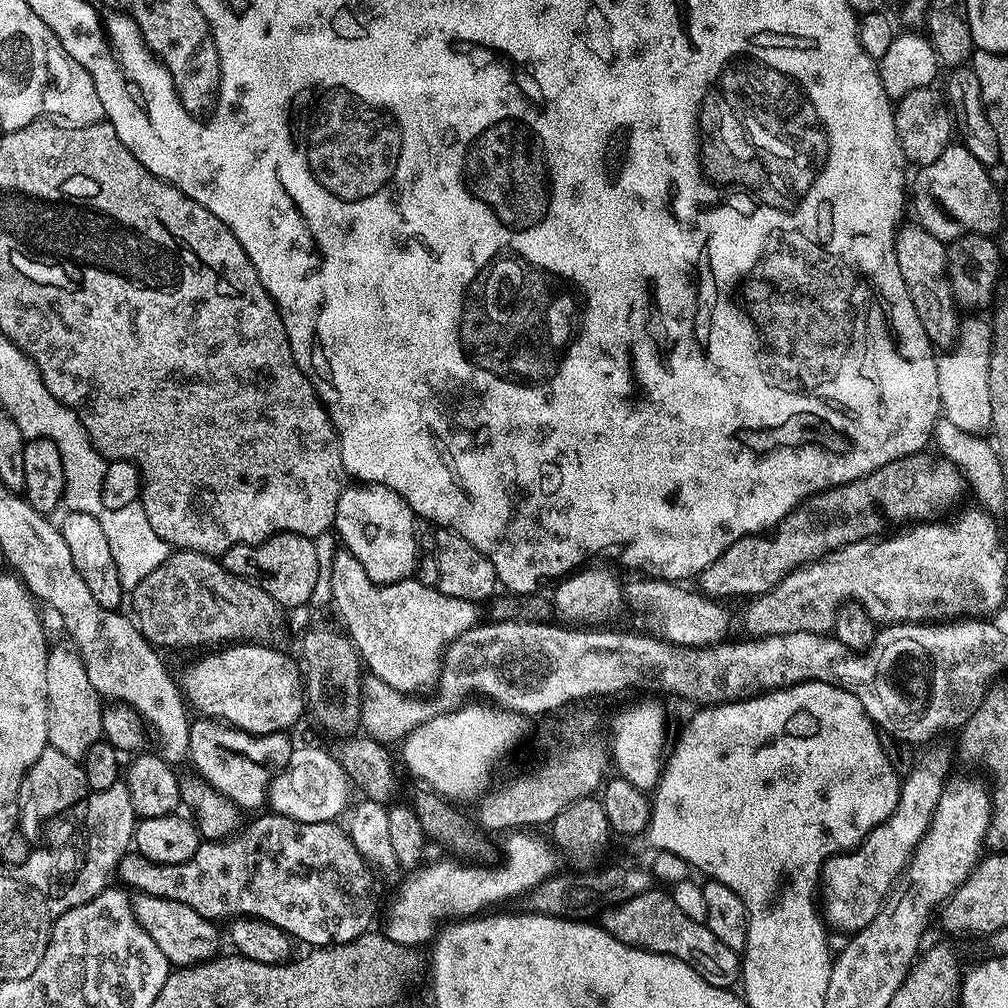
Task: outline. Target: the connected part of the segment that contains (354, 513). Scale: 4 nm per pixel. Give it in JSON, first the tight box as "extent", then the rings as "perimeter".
{"extent":[335,482,418,584],"perimeter":[[[356,482],[345,487],[338,498],[335,535],[347,552],[366,570],[376,584],[393,584],[407,580],[416,571],[416,524],[418,517],[398,493],[381,484]]]}

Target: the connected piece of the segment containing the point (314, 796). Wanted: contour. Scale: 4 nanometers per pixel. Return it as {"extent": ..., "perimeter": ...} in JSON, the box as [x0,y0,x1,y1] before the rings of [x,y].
{"extent":[266,746,350,822],"perimeter":[[[316,746],[295,747],[287,767],[273,776],[266,797],[275,815],[294,818],[300,822],[335,821],[348,798],[350,781],[339,759]]]}

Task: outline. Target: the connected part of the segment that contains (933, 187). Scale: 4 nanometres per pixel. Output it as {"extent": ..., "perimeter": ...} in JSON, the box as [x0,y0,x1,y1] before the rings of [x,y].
{"extent":[910,142,1000,242],"perimeter":[[[949,142],[946,150],[942,150],[939,158],[934,162],[923,165],[919,169],[916,181],[910,184],[910,208],[916,211],[915,223],[921,224],[934,238],[945,242],[957,240],[967,232],[981,234],[995,233],[995,228],[1000,224],[1000,196],[996,193],[996,184],[992,181],[989,169],[962,142]]]}

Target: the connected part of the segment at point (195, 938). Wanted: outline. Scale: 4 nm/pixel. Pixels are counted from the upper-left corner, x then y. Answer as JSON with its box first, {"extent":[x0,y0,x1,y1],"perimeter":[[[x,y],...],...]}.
{"extent":[132,894,221,966],"perimeter":[[[143,894],[135,897],[132,909],[140,925],[150,934],[172,966],[203,964],[221,955],[220,932],[216,929],[217,925],[198,914],[198,910],[190,910],[190,906],[177,900],[154,898]]]}

